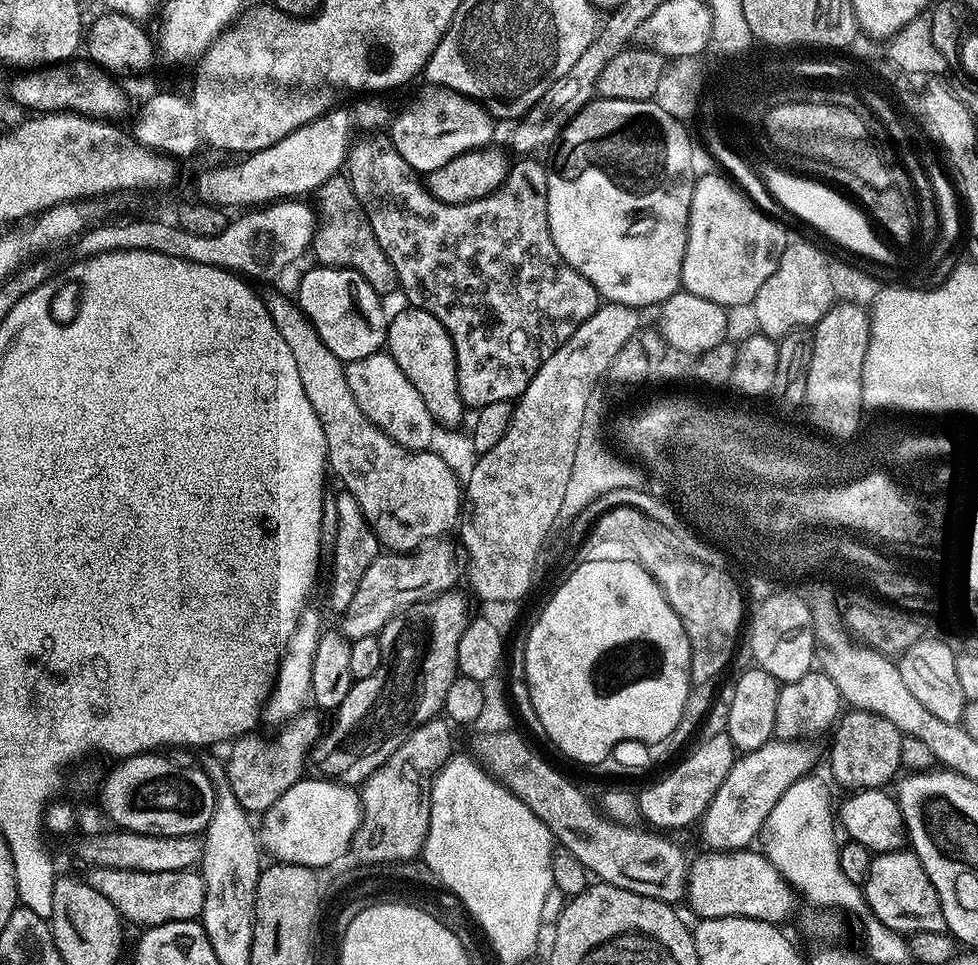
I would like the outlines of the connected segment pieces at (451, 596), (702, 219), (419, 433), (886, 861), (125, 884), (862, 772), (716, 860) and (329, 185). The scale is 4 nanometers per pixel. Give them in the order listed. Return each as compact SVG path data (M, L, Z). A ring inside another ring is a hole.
M456 590L446 591L430 600L419 601L409 608L390 618L378 633L380 641L380 661L378 670L370 674L370 678L362 678L353 683L350 694L346 694L346 702L335 709L336 721L332 729L325 731L317 740L310 753L311 763L325 780L335 780L337 784L363 785L374 770L378 770L428 720L435 720L441 715L446 702L446 690L450 690L450 682L458 675L456 659L458 658L458 638L462 638L462 630L466 630L470 619L468 604Z
M719 171L697 176L694 194L690 202L690 218L688 219L688 241L686 254L682 262L683 291L698 294L698 298L706 298L710 302L722 305L726 310L751 305L758 290L762 290L762 282L774 274L778 262L784 253L784 247L790 243L788 232L776 220L768 217L767 211L761 210L740 190L727 175Z
M381 350L366 358L358 358L345 363L346 382L350 382L350 390L354 394L354 402L358 402L358 410L378 426L394 442L403 448L422 452L433 447L432 428L434 421L430 410L426 410L426 402L422 402L418 390L410 386L410 378L398 370L398 362Z
M901 850L873 855L868 877L862 887L870 910L874 910L877 918L886 926L890 926L890 930L901 934L926 930L945 931L938 894L915 852Z
M89 867L87 871L86 879L88 884L94 886L94 890L98 890L98 894L102 894L102 898L108 899L110 906L114 906L114 910L118 910L121 921L127 922L129 925L132 923L140 924L139 926L144 928L153 928L166 922L195 920L202 914L202 906L206 902L204 877L196 870L187 872L179 872L178 870L143 872L142 870L114 870L113 868Z
M859 710L845 711L839 717L831 736L832 749L828 752L828 764L832 767L833 778L847 790L883 789L888 786L884 784L891 782L892 775L901 771L902 733L892 722L886 722L886 718L878 714Z
M704 850L704 853L688 866L686 879L686 900L692 907L692 912L700 920L713 920L714 918L754 918L762 922L783 925L783 920L792 912L792 896L794 889L778 874L778 870L768 861L763 851L756 850Z
M337 174L330 177L321 188L316 189L314 199L316 233L312 239L311 255L316 255L321 265L349 268L362 274L362 278L366 278L366 282L370 282L370 286L374 286L378 293L395 293L398 281L394 266L390 258L386 258L382 246L378 246L378 238L374 238L370 218L366 218L366 210L358 202L347 175Z

